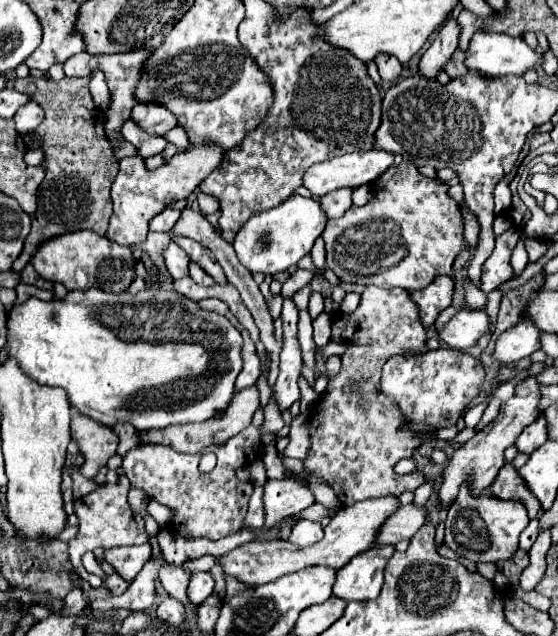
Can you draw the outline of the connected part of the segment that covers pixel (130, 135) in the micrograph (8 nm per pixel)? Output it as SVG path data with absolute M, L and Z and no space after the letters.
M128 120L124 124L124 130L122 130L124 138L138 150L138 156L140 158L150 158L150 156L156 156L160 154L164 148L166 148L166 142L164 138L152 138L150 134L144 134L144 130L140 130L132 120Z

